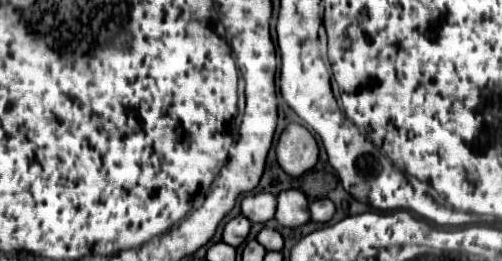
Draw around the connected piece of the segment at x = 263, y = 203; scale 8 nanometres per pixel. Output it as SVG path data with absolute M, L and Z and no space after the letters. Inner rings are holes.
M270 193L248 195L242 199L242 215L248 217L252 223L268 223L274 219L276 197Z

